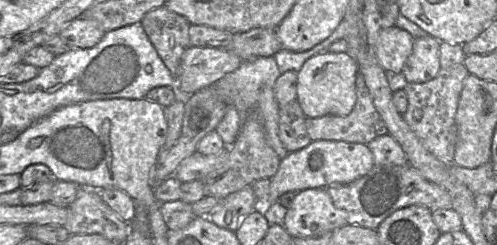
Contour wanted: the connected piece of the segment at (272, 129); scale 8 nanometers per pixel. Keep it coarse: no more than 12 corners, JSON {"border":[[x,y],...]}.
{"border":[[274,57],[243,61],[213,83],[228,105],[259,113],[266,139],[282,160],[281,75]]}

